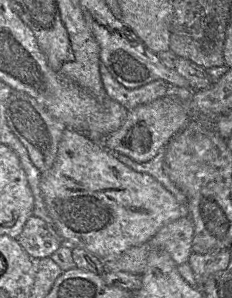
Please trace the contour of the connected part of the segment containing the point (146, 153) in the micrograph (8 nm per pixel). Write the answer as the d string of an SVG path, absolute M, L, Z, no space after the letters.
M166 95L128 110L119 129L104 139L104 148L116 155L125 155L138 163L145 163L152 160L161 149L166 148L172 138L181 132L189 121L183 103Z

